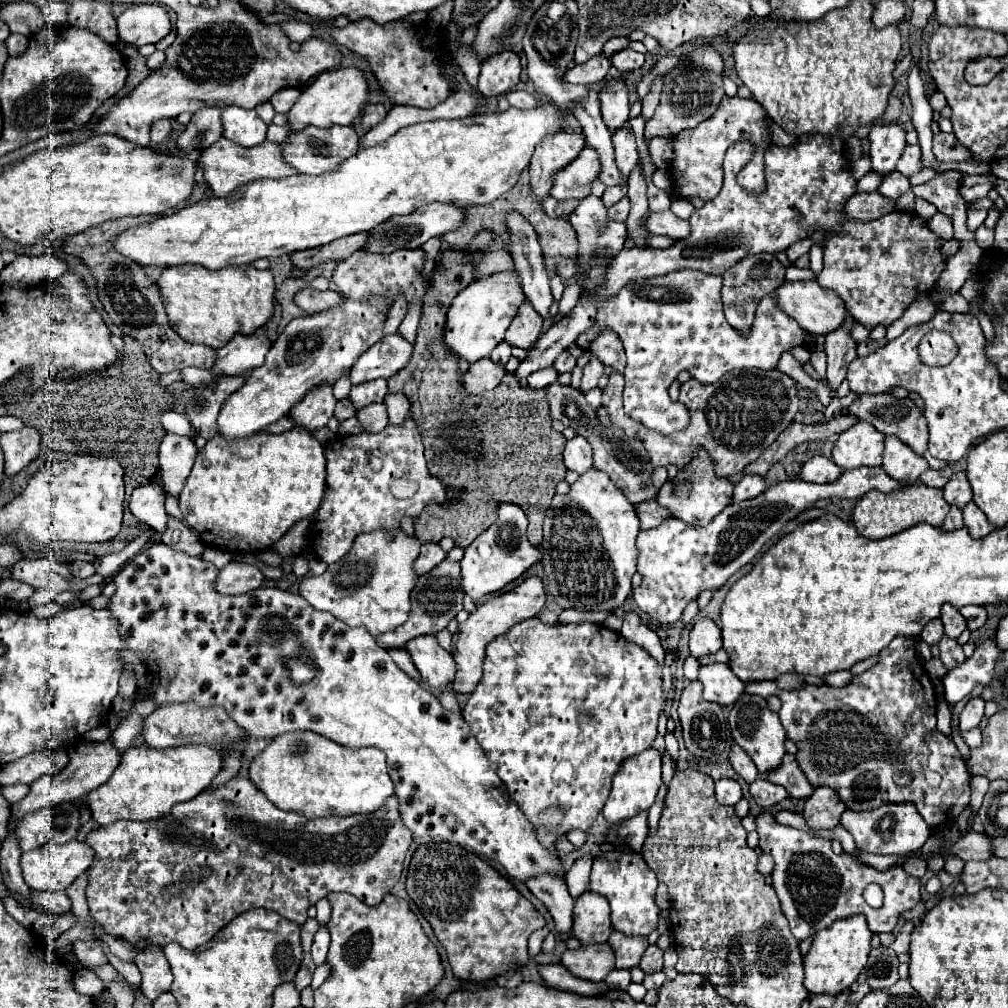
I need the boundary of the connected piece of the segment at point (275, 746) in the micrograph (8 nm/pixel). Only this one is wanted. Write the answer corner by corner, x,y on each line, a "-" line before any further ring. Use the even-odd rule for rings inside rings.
292,731
274,737
252,759
248,775
278,809
296,811
310,819
370,813
394,795
382,751
372,747
352,751
314,731

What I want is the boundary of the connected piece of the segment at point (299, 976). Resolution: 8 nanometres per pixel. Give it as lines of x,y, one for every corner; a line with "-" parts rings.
306,953
306,955
304,955
304,959
302,959
302,965
300,965
300,971
296,973
296,979
294,979
294,983
296,983
296,989
298,989
298,991
302,991
304,987
308,987
308,985
310,985
314,969
316,969
316,965
314,965
312,957

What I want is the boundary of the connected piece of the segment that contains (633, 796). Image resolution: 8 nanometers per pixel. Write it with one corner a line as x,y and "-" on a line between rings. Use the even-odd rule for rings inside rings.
646,749
644,753
638,753
630,757
626,763
620,765
620,771
614,775
612,781
612,791
610,797
602,809
602,815
606,817
608,823
616,825
618,821
624,821
626,817
634,817
634,813
648,811
654,805
656,793
662,785
662,761
660,761
660,751
656,749

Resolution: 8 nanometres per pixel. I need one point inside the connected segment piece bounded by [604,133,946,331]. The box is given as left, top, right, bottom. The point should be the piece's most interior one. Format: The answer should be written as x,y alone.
880,268

